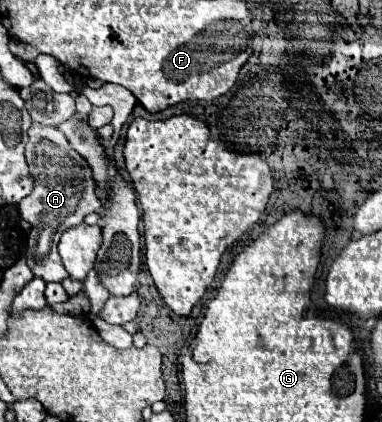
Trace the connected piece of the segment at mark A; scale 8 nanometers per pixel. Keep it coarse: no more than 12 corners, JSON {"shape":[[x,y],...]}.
{"shape":[[58,128],[28,130],[34,190],[26,262],[44,282],[68,272],[58,238],[100,210],[88,162]]}

